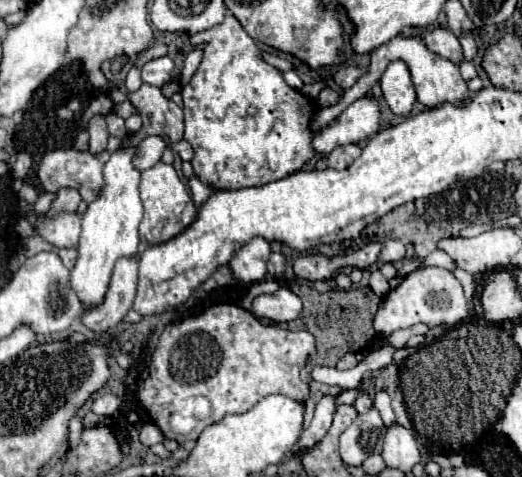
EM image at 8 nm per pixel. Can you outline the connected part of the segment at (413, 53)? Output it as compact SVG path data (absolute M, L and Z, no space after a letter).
M397 36L397 38L393 38L391 42L379 46L377 50L371 52L371 64L369 64L367 74L363 74L363 76L355 82L355 86L347 88L347 90L343 92L341 100L339 100L335 106L321 108L321 110L315 114L311 128L313 128L313 130L315 130L315 128L325 128L325 126L327 126L329 122L333 122L351 102L355 102L357 98L365 96L365 94L369 94L369 90L379 82L379 78L381 78L381 74L385 72L387 64L391 64L393 60L403 60L403 62L407 62L407 66L409 66L409 70L411 70L413 86L415 86L415 90L417 90L417 100L419 100L423 106L435 108L435 106L439 106L439 104L443 104L443 102L461 106L461 104L469 102L471 92L469 92L469 88L467 88L467 82L461 78L459 66L455 66L453 62L443 60L443 58L439 58L437 54L429 52L427 46L425 46L419 38L403 38L403 36Z

